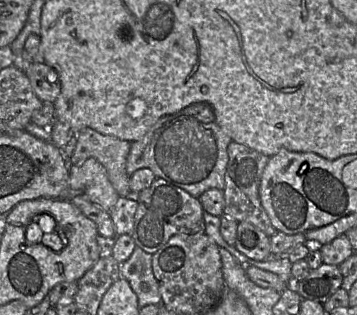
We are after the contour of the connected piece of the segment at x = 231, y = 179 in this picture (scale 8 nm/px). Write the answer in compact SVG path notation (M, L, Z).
M235 141L228 145L227 154L228 164L223 190L225 197L224 215L237 222L249 222L269 237L272 236L277 230L271 224L259 197L261 177L270 157Z

